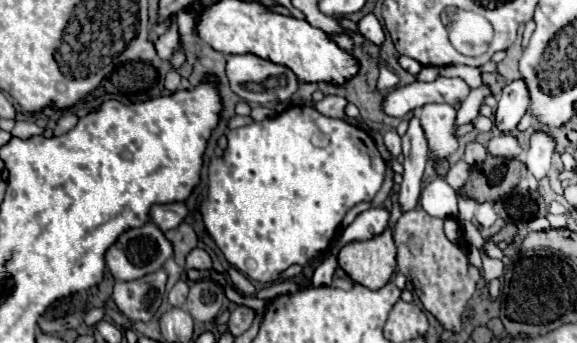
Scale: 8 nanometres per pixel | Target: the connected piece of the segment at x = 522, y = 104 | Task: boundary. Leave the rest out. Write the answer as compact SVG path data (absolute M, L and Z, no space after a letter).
M520 78L506 84L496 110L496 128L500 132L512 132L518 126L524 112L528 110L528 106L530 106L530 94L526 82Z

